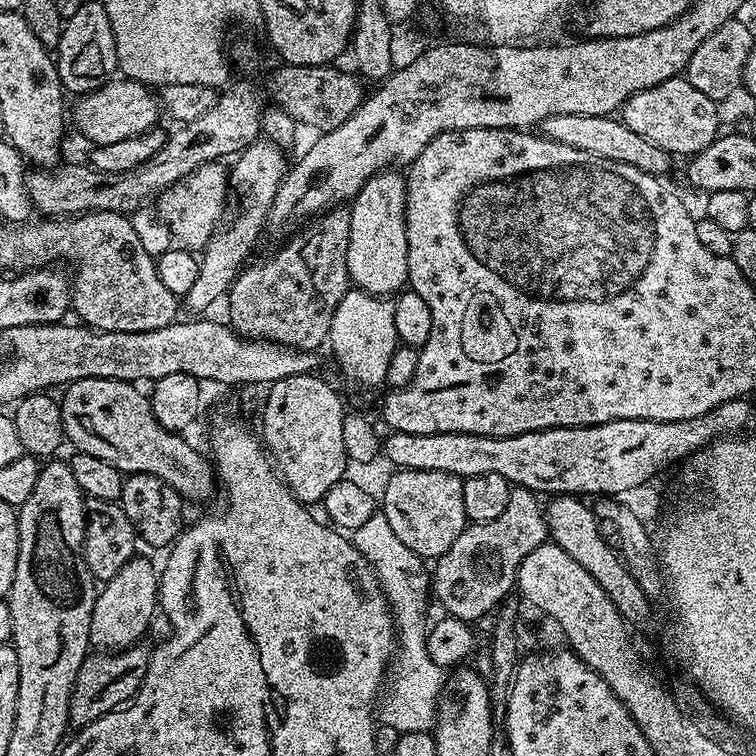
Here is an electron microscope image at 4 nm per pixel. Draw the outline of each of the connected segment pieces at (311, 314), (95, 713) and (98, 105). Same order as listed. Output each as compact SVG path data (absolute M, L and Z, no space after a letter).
M333 206L327 212L320 213L319 216L309 219L303 225L301 232L296 232L273 256L268 256L265 260L260 260L257 264L249 263L233 281L232 287L226 293L226 303L228 302L228 316L231 327L235 328L241 336L255 338L257 340L277 340L280 344L289 344L292 348L302 348L305 350L319 349L319 344L323 345L328 338L330 322L334 318L334 310L338 302L350 290L348 278L348 267L346 266L346 250L348 249L348 239L350 238L350 211L344 206Z
M144 646L104 650L85 656L70 698L69 721L73 725L83 726L129 703L142 686L149 659L149 649L144 649Z
M127 78L109 79L98 90L83 93L76 104L76 109L71 109L70 120L76 123L76 128L89 140L89 145L103 146L122 142L131 136L137 136L143 132L157 127L159 116L162 116L162 108L154 95L153 89L138 80Z

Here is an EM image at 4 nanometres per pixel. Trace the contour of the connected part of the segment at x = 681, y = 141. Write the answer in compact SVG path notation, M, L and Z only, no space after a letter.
M678 75L649 89L638 90L618 109L618 118L630 126L634 134L642 134L646 142L654 142L654 146L662 151L673 157L691 158L706 150L706 146L710 146L721 135L722 125L716 105L717 101L706 98L702 90L690 86L687 78Z

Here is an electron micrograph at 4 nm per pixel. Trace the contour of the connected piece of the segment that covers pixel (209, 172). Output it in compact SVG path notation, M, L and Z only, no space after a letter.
M223 163L207 164L194 170L184 180L161 192L158 197L160 216L177 236L179 243L189 250L203 250L212 233L220 227L230 204L229 173Z

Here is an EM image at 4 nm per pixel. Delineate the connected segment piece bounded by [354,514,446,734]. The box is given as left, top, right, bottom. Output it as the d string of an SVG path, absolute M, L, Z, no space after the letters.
M377 514L370 518L370 522L362 522L362 526L358 526L354 530L354 543L358 551L368 559L368 563L373 565L376 569L376 577L380 579L380 586L384 589L384 595L388 597L388 602L392 606L394 619L396 621L396 639L398 647L394 653L394 663L390 668L390 679L386 684L386 691L379 697L378 700L378 720L379 723L385 723L389 726L394 726L401 734L405 732L432 732L436 723L436 706L440 703L440 692L444 689L444 681L446 679L445 669L439 668L434 662L434 658L430 658L428 653L428 637L426 635L430 627L430 619L428 620L428 596L430 600L430 572L426 567L424 569L425 561L418 554L414 554L414 550L410 550L410 546L402 546L402 542L398 538L398 534L394 534L394 529L391 528L390 522L386 522L386 518L382 514Z

